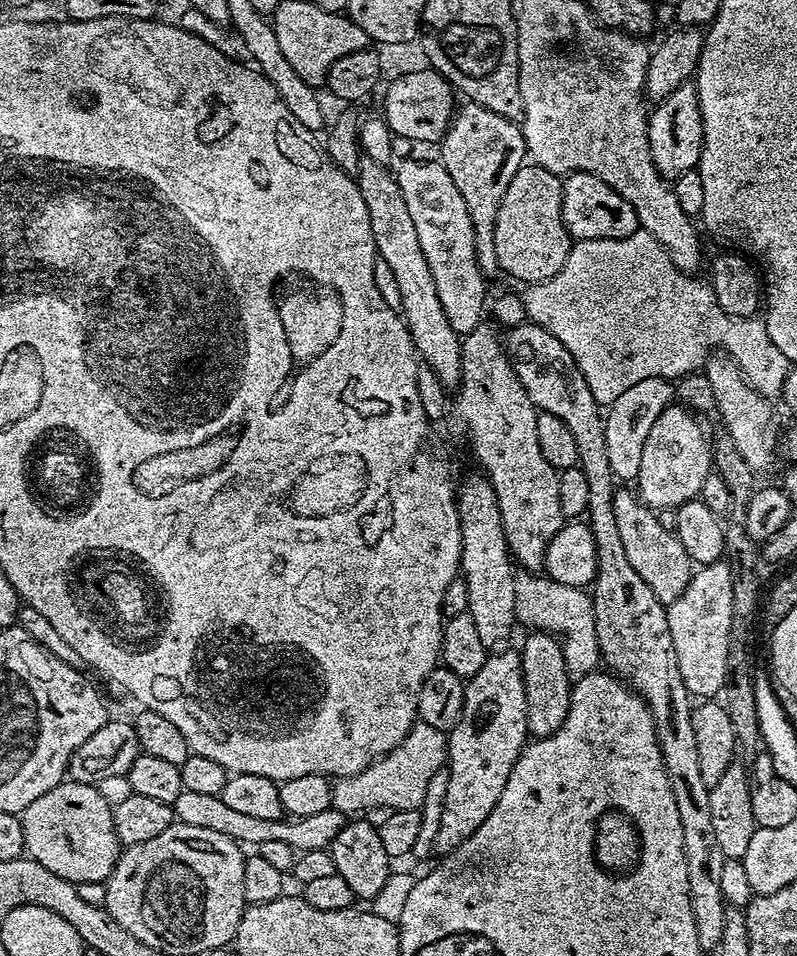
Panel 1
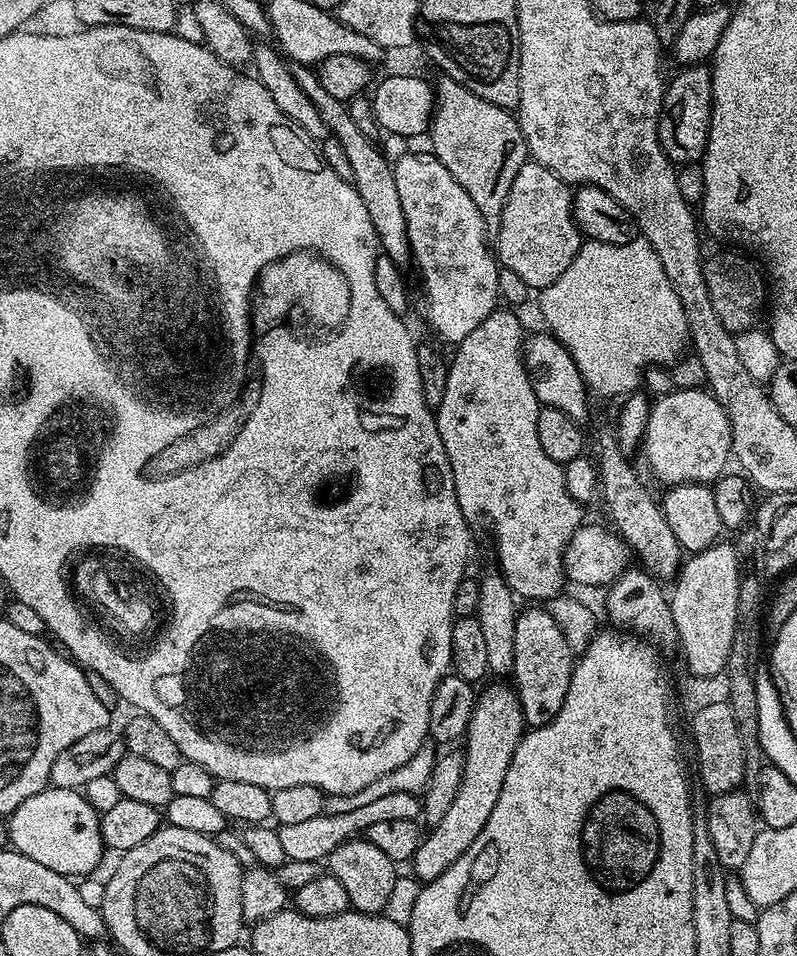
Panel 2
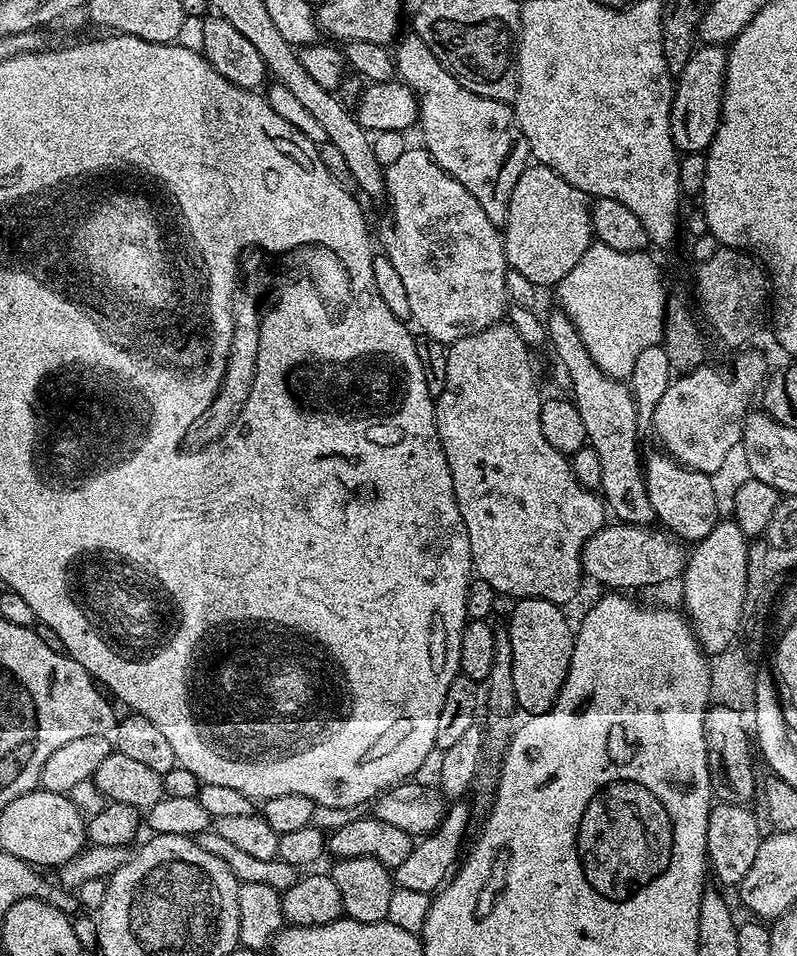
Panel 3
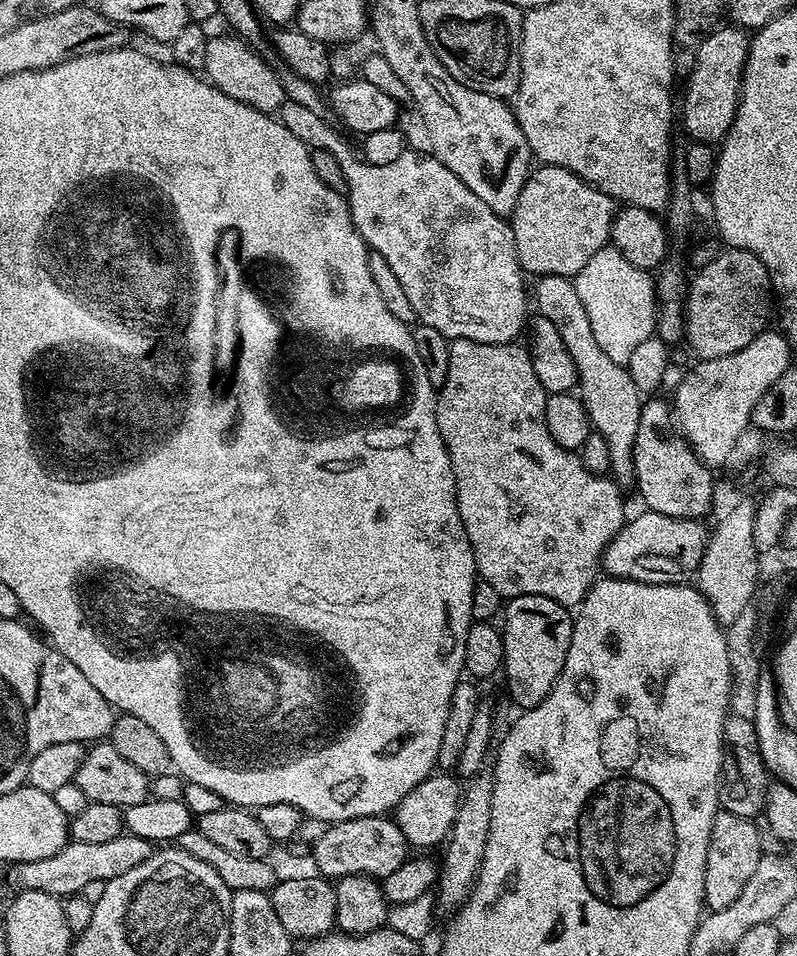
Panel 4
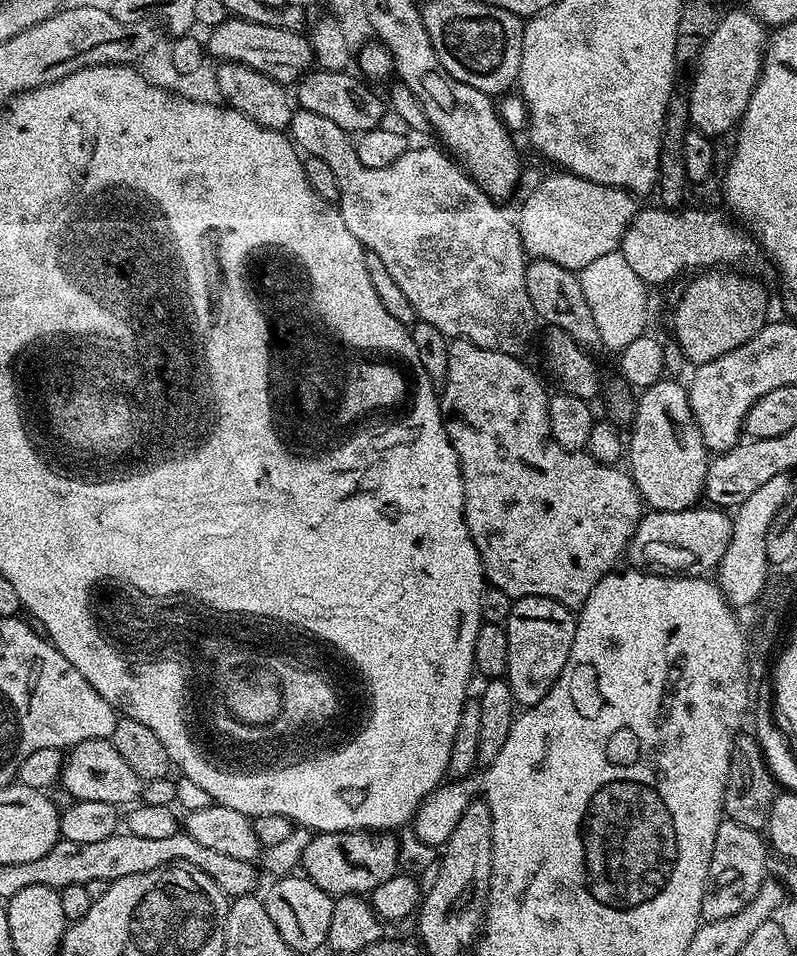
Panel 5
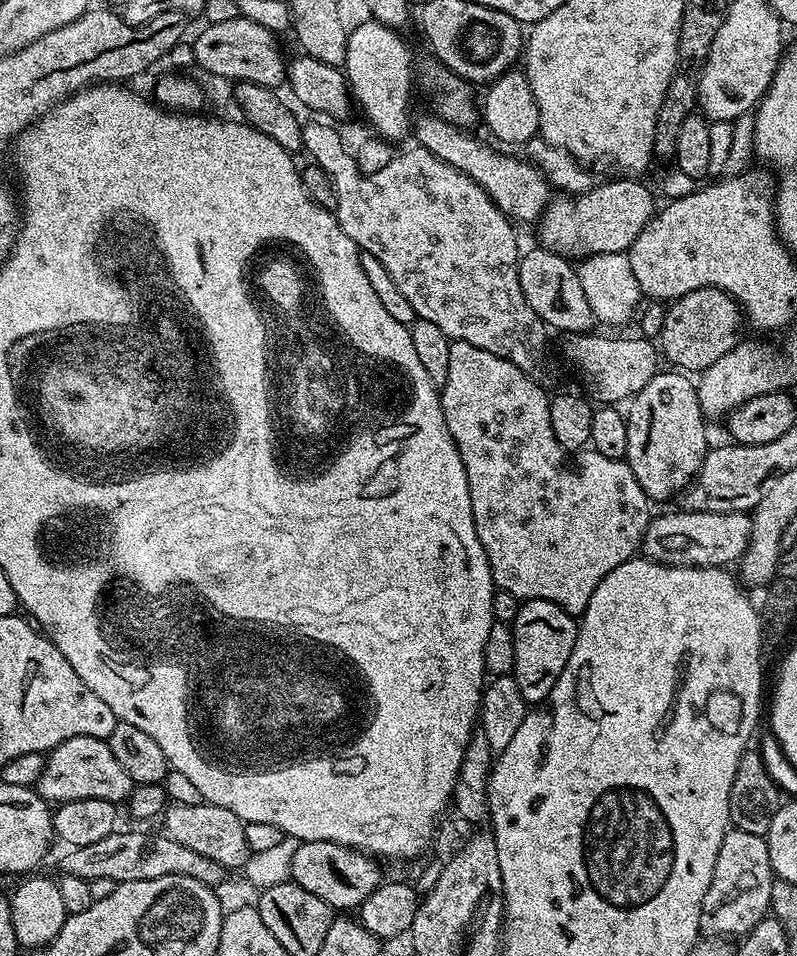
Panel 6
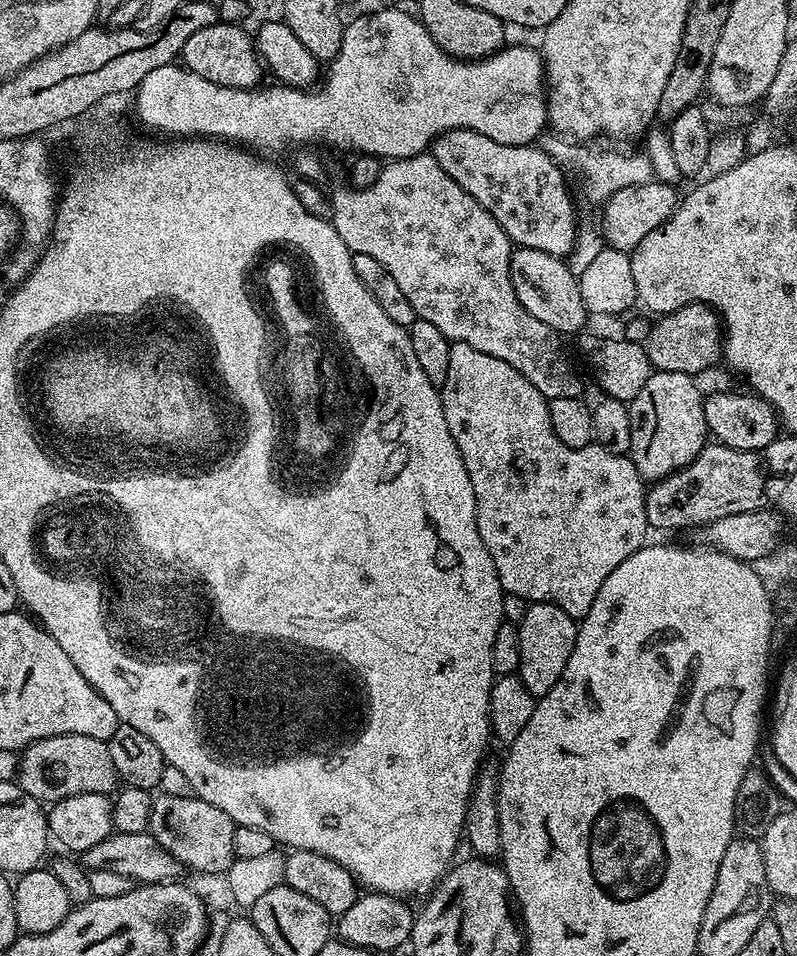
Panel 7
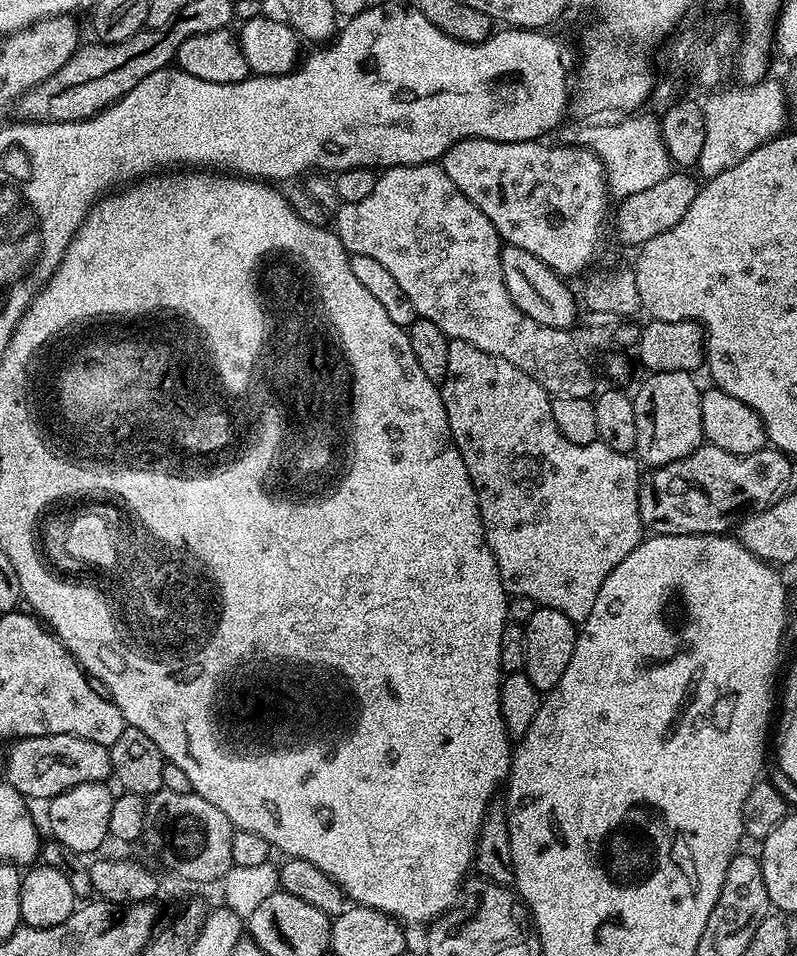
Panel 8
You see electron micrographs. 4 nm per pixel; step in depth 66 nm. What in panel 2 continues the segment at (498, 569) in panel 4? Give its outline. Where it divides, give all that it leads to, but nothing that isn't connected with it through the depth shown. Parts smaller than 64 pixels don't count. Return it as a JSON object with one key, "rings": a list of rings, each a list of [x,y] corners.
{"rings":[[[500,306],[497,307],[496,311],[490,313],[473,330],[470,342],[455,345],[456,357],[451,357],[448,366],[446,394],[442,394],[442,402],[434,409],[434,415],[436,429],[442,438],[442,446],[446,446],[446,458],[450,458],[450,470],[454,474],[454,490],[464,519],[469,522],[489,519],[488,524],[492,527],[493,532],[492,540],[496,543],[496,560],[500,563],[498,571],[504,577],[504,581],[512,587],[512,591],[517,597],[523,598],[525,596],[528,602],[548,602],[565,591],[564,551],[572,535],[580,529],[581,524],[585,523],[586,516],[584,516],[585,509],[577,500],[570,498],[570,494],[566,490],[564,465],[554,462],[554,458],[550,458],[550,454],[546,454],[546,450],[542,450],[542,445],[538,443],[538,414],[542,405],[534,394],[534,386],[530,386],[530,378],[526,374],[522,351],[525,335],[526,329],[520,325],[519,318],[510,309]]]}

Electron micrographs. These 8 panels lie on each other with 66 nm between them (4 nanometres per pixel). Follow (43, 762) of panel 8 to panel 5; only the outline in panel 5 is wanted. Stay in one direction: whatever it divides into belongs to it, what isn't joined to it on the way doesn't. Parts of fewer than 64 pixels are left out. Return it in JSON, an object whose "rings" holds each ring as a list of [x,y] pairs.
{"rings":[[[111,739],[87,740],[67,749],[58,784],[69,792],[72,800],[110,802],[117,806],[135,805],[140,800],[142,787],[138,774],[134,774],[134,769],[123,760],[122,754],[114,750]]]}

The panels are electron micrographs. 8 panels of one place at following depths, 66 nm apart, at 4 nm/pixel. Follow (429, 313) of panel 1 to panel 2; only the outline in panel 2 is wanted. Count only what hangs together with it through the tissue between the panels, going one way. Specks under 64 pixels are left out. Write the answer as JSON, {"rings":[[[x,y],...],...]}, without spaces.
{"rings":[[[292,64],[291,70],[298,86],[306,90],[306,98],[314,102],[314,110],[322,114],[322,122],[328,128],[331,139],[340,143],[346,158],[350,161],[350,171],[354,173],[354,178],[350,182],[358,190],[362,203],[366,205],[366,214],[370,214],[370,222],[374,222],[376,238],[383,255],[391,258],[395,264],[407,265],[406,262],[409,263],[412,260],[412,247],[408,241],[406,214],[402,214],[402,202],[398,198],[398,182],[394,182],[396,169],[393,161],[385,158],[373,137],[362,134],[358,123],[350,118],[347,103],[333,98],[322,87],[322,82],[318,82],[315,71],[309,65]]]}

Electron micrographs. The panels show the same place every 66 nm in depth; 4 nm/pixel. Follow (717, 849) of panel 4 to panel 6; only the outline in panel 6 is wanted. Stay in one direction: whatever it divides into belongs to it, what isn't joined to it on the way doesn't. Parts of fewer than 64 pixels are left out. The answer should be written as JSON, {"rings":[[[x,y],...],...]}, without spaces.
{"rings":[[[729,827],[726,838],[722,838],[722,847],[718,849],[718,862],[714,862],[714,878],[710,878],[710,886],[706,890],[706,898],[702,898],[700,907],[700,930],[708,938],[743,938],[747,936],[760,920],[769,915],[771,904],[771,886],[773,882],[770,866],[770,850],[765,837],[758,834],[746,834],[746,830]]]}

